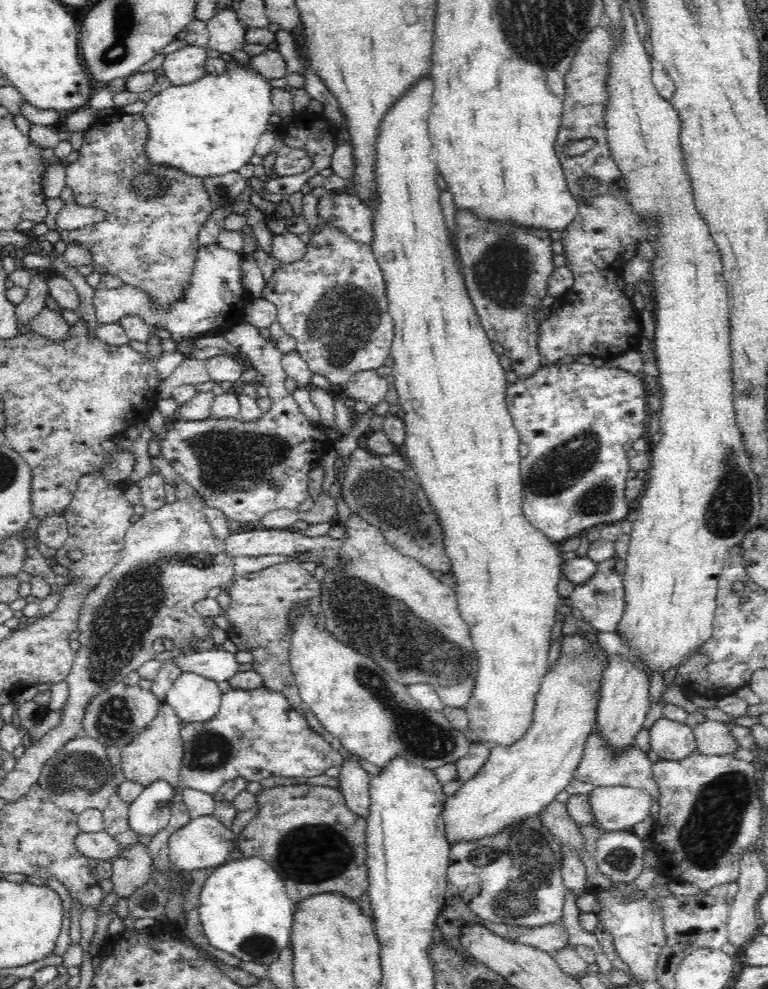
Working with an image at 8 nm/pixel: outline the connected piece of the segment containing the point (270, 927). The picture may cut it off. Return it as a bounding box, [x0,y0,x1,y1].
[197,857,295,964]

